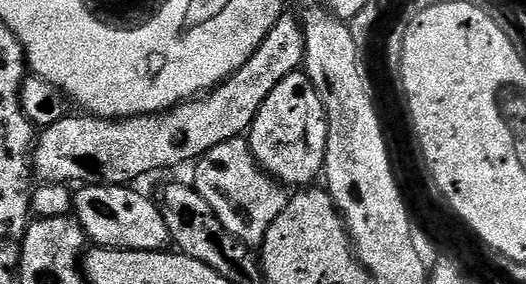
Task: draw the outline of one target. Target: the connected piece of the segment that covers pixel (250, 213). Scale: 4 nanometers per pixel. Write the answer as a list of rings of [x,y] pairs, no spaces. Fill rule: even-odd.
[[[240,137],[216,144],[216,148],[198,159],[193,170],[192,185],[204,200],[208,200],[208,208],[216,212],[216,220],[220,220],[227,232],[239,238],[245,246],[261,247],[268,228],[272,228],[272,220],[284,212],[288,190],[258,165],[249,141]]]

